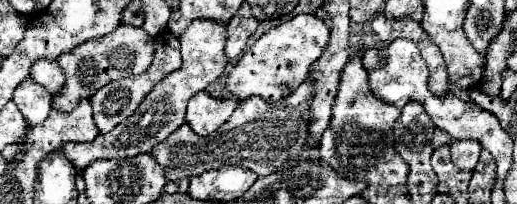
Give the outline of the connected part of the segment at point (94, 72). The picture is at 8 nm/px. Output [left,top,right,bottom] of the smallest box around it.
[52,24,156,112]

